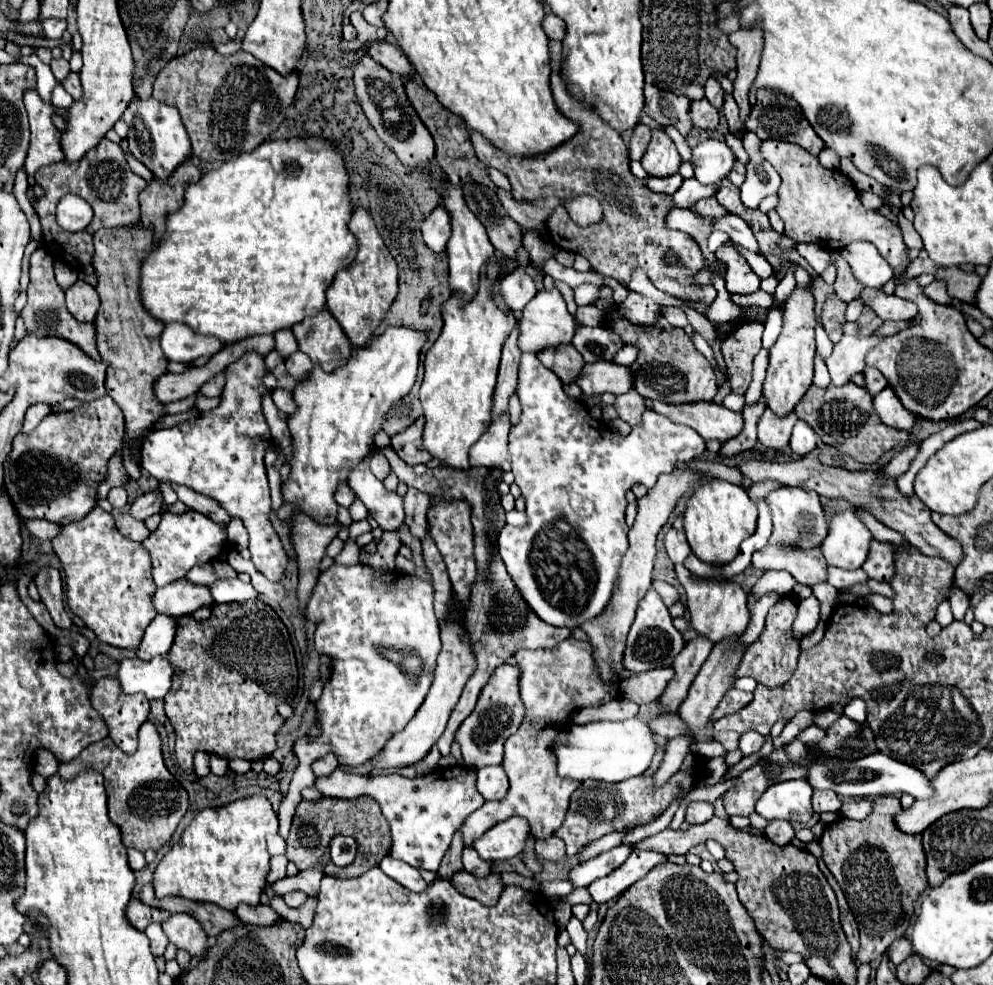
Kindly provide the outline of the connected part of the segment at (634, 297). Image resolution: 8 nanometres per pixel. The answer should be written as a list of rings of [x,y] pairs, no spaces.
[[[629,290],[627,300],[619,306],[619,312],[623,312],[625,320],[631,320],[631,324],[643,326],[643,324],[655,324],[659,318],[659,306],[651,300],[641,298],[639,294]]]

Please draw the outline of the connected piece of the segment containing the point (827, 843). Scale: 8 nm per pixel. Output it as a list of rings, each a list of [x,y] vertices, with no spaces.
[[[877,796],[873,812],[865,820],[841,818],[827,824],[819,838],[823,848],[821,858],[845,892],[847,904],[859,924],[861,948],[855,956],[857,966],[883,956],[893,940],[905,936],[915,902],[927,888],[921,836],[907,836],[895,828],[893,816],[899,808],[901,804],[895,796]]]

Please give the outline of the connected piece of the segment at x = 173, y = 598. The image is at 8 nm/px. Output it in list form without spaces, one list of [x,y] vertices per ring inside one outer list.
[[[177,580],[175,584],[157,588],[153,596],[153,604],[159,614],[167,616],[185,616],[193,614],[203,606],[215,606],[215,600],[207,586],[191,584],[189,580]]]

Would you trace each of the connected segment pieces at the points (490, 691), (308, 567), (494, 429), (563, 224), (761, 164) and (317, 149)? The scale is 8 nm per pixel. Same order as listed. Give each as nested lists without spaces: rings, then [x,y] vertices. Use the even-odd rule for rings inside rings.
[[[501,664],[493,672],[493,676],[485,684],[485,688],[481,690],[479,702],[477,702],[475,710],[471,712],[471,716],[455,732],[455,742],[461,746],[463,760],[469,768],[477,770],[483,766],[501,764],[505,740],[517,732],[519,724],[525,718],[525,706],[519,696],[519,676],[521,676],[519,666]]]
[[[301,512],[293,518],[291,540],[297,550],[297,564],[299,564],[297,598],[301,602],[301,610],[305,610],[313,584],[319,576],[319,562],[325,556],[325,548],[337,536],[339,528],[341,528],[339,522],[331,526],[323,526]]]
[[[503,414],[499,420],[491,422],[489,430],[471,446],[469,462],[473,468],[503,468],[511,470],[511,460],[507,452],[507,434],[509,434],[509,416]]]
[[[551,40],[551,90],[559,110],[573,122],[579,122],[581,130],[569,142],[561,144],[553,152],[535,158],[511,158],[487,142],[479,132],[471,132],[473,148],[483,164],[503,172],[511,182],[511,192],[519,200],[537,200],[539,196],[557,196],[561,202],[577,198],[583,194],[595,196],[603,206],[603,220],[599,224],[579,228],[567,214],[563,204],[557,206],[553,216],[547,222],[549,238],[557,248],[585,256],[591,266],[603,276],[611,276],[623,286],[627,286],[633,268],[643,268],[655,288],[667,292],[669,296],[711,304],[715,300],[715,288],[711,284],[697,284],[695,274],[703,268],[703,254],[697,242],[679,230],[673,230],[665,224],[667,214],[675,208],[673,198],[667,194],[651,192],[643,180],[635,178],[629,170],[627,146],[621,134],[603,122],[599,112],[593,106],[569,96],[563,76],[561,76],[561,42]],[[667,254],[675,254],[677,262],[667,264]]]
[[[745,132],[743,146],[749,154],[749,164],[747,164],[747,178],[741,186],[741,200],[747,208],[757,208],[759,202],[769,196],[777,194],[781,178],[773,170],[769,162],[765,162],[760,154],[761,140],[754,132]]]
[[[317,136],[307,144],[303,138],[291,138],[291,140],[267,140],[259,144],[251,152],[243,152],[239,158],[225,162],[223,166],[209,170],[205,176],[201,176],[199,182],[191,184],[185,192],[185,204],[179,212],[169,214],[167,218],[167,230],[163,240],[155,246],[151,256],[141,266],[141,300],[143,306],[159,320],[171,322],[183,322],[191,326],[199,334],[213,334],[221,338],[227,344],[239,342],[243,338],[255,336],[255,334],[275,334],[277,330],[291,328],[293,324],[301,322],[303,318],[315,316],[325,306],[325,290],[333,282],[335,274],[343,268],[347,268],[357,254],[357,238],[351,234],[347,222],[353,214],[351,198],[349,198],[349,174],[345,160],[341,152],[335,150],[333,142]]]

